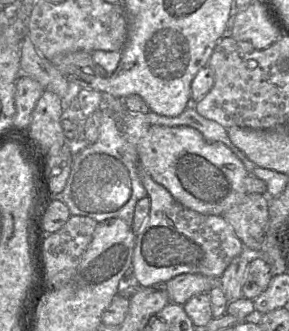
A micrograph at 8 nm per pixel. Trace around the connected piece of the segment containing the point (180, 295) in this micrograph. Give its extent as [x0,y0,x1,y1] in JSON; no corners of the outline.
[166,273,217,305]

